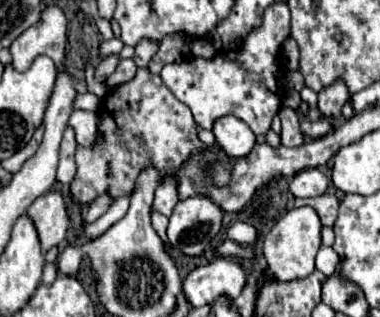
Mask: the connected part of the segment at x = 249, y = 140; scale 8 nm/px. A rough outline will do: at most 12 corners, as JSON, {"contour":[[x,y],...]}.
{"contour":[[235,115],[217,119],[213,135],[229,157],[245,157],[253,131]]}

